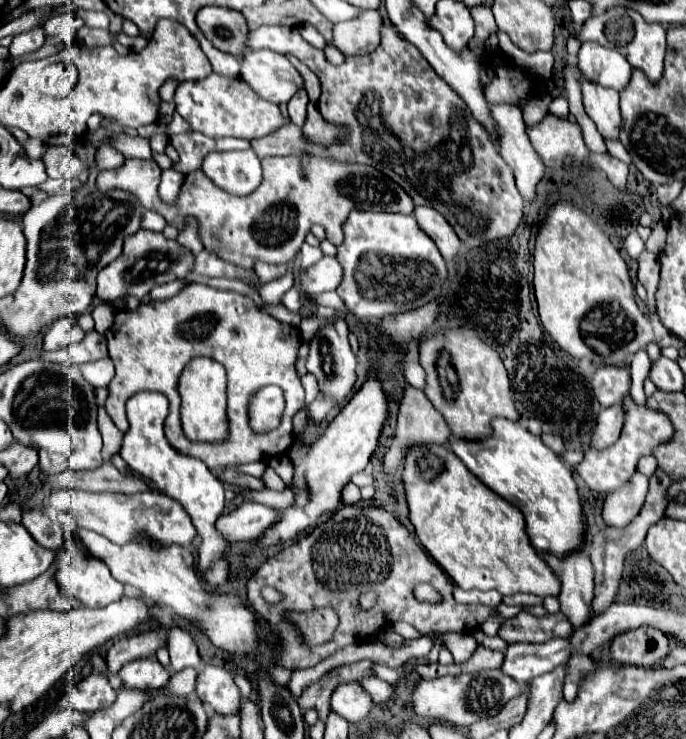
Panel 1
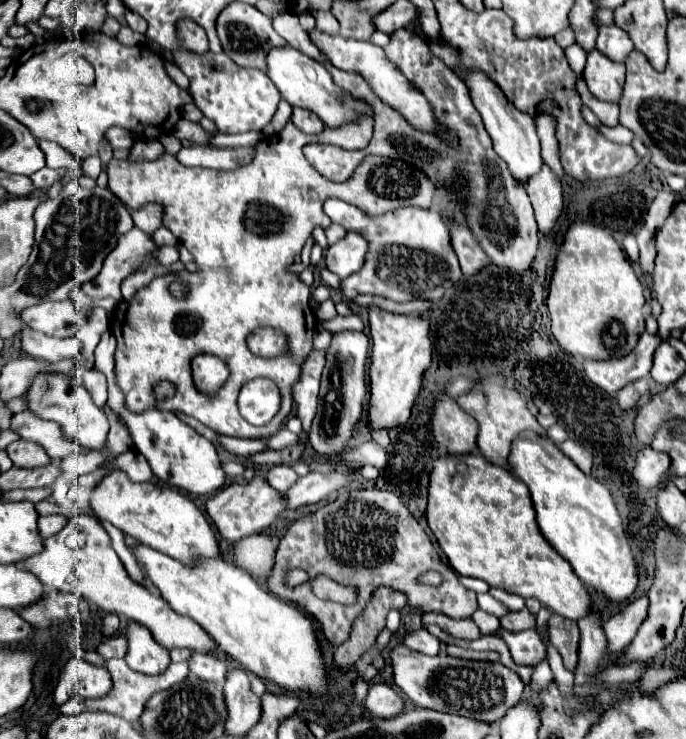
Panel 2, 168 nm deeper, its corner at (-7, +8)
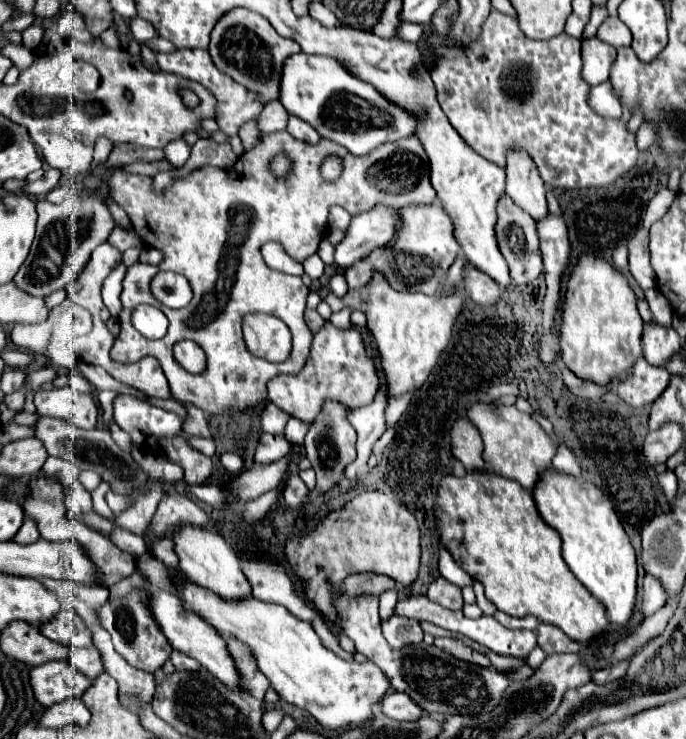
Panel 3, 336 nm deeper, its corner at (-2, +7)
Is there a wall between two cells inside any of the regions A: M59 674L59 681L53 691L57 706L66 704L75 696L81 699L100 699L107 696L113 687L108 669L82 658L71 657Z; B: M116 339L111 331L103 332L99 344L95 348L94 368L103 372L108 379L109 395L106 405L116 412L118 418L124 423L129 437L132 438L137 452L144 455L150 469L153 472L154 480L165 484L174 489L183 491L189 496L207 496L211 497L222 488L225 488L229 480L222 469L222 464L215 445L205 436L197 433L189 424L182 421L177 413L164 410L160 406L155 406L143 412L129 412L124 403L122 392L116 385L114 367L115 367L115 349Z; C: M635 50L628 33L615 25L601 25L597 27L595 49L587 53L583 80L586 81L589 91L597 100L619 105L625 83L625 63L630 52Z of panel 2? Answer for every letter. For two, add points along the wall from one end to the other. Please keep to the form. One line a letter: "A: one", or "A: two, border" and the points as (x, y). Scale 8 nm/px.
A: one
B: one
C: two, border (595, 49), (613, 61), (624, 64)

